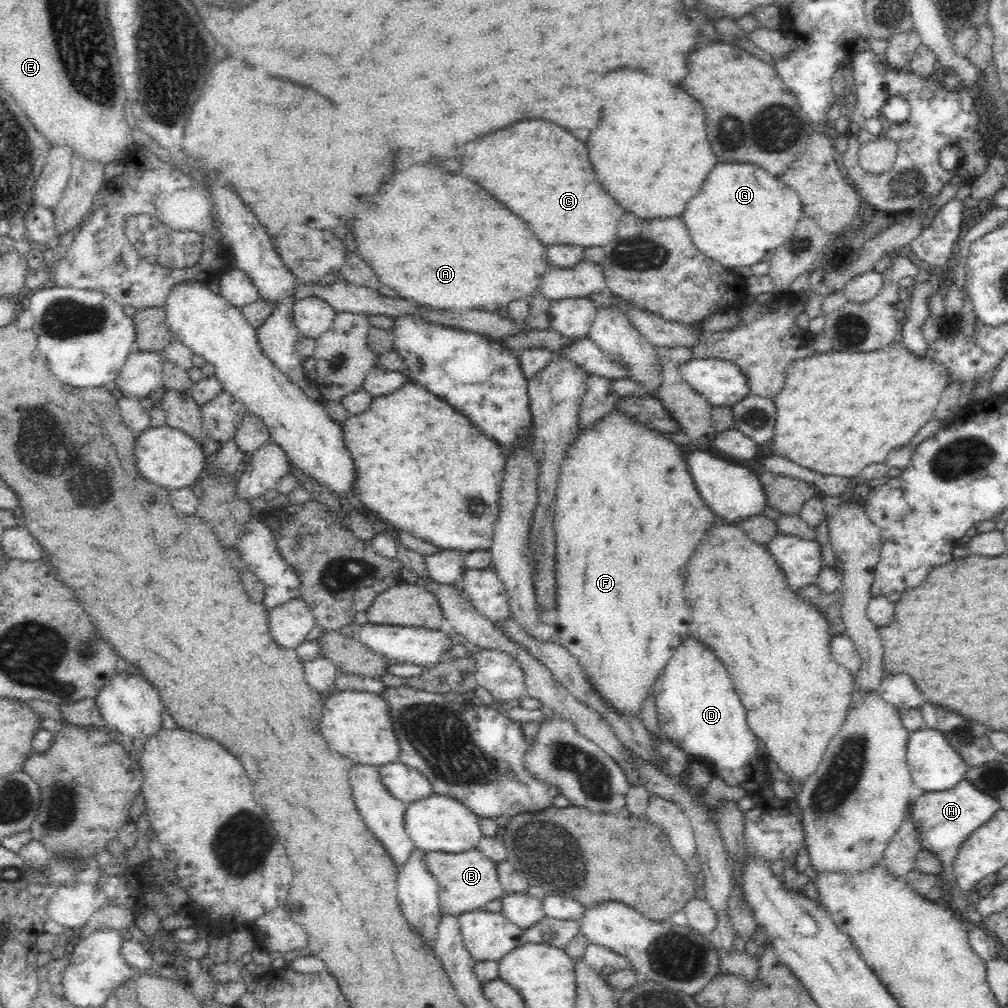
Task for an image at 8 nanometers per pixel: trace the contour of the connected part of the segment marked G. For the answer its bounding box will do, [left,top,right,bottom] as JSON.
[682,164,803,269]

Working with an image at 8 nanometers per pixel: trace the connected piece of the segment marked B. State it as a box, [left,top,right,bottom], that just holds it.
[424,849,504,916]

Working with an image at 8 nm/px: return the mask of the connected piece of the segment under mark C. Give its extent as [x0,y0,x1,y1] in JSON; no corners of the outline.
[460,120,624,249]

